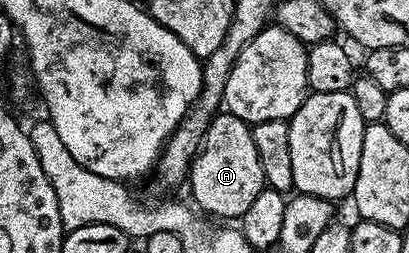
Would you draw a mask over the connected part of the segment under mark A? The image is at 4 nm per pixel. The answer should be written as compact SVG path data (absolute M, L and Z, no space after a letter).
M219 111L206 127L202 146L194 161L190 163L188 185L194 195L193 203L203 213L211 212L214 216L223 216L223 221L237 221L252 206L256 194L266 187L264 166L260 166L260 154L252 143L251 125L245 124L230 112Z

